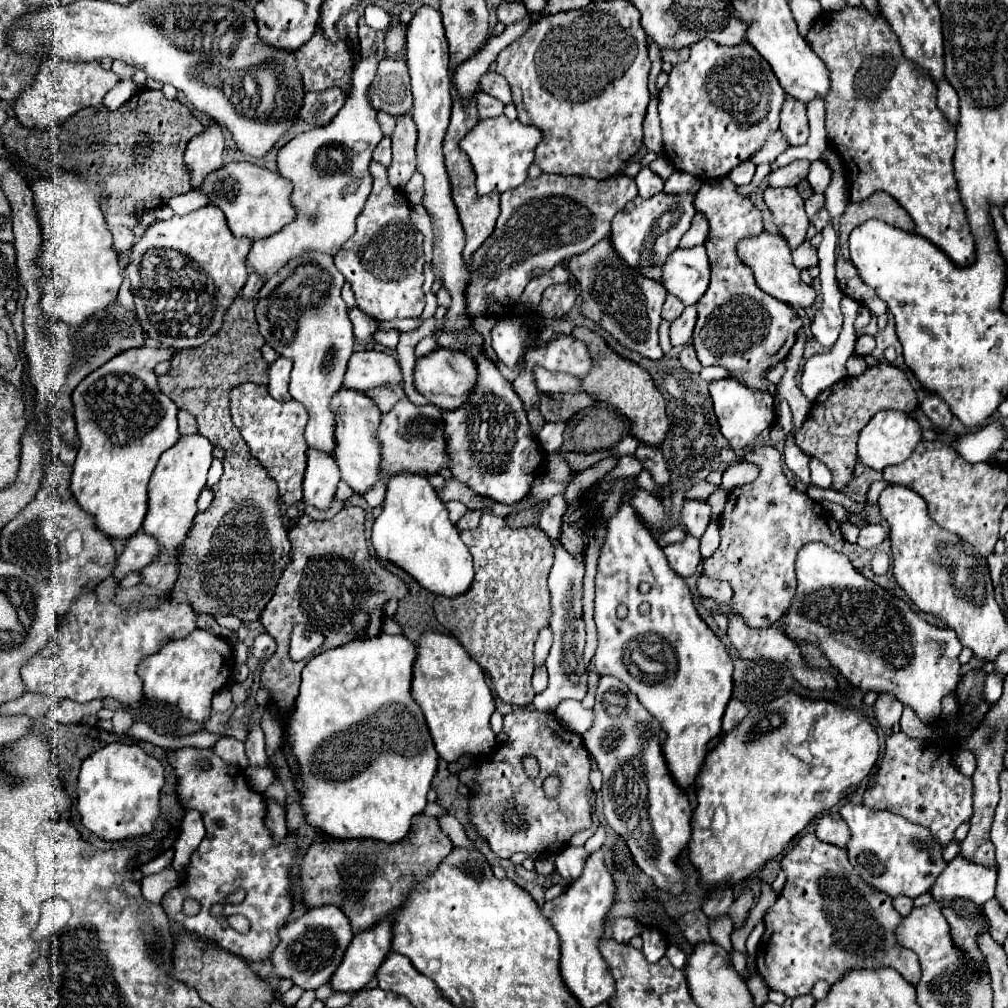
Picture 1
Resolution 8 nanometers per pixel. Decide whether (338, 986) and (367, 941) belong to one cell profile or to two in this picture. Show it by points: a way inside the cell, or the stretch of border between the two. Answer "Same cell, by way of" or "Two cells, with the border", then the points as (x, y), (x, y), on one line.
Same cell, by way of (361, 952)

